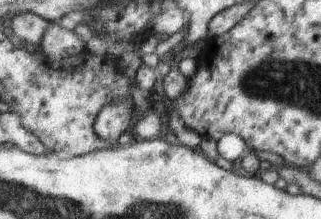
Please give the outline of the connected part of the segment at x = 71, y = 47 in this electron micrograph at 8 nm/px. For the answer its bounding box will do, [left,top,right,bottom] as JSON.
[41,23,85,60]

